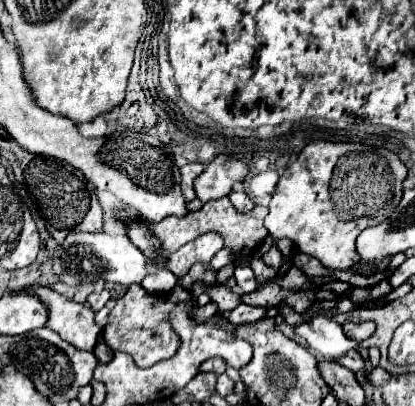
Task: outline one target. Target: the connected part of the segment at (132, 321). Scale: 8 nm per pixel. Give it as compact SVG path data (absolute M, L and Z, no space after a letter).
M131 285L129 291L121 299L117 299L117 305L109 313L103 333L107 345L113 351L129 353L133 361L143 369L173 357L181 345L181 339L169 325L171 307L175 305L167 301L167 293L149 295L141 285Z

